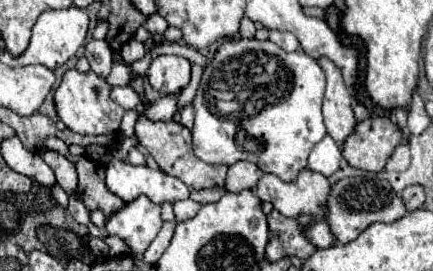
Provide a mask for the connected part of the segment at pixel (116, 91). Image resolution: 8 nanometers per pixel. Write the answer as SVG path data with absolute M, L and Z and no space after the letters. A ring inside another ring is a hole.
M117 86L117 88L113 88L111 96L113 96L113 100L115 100L117 104L121 104L125 110L141 106L141 96L137 96L137 92L133 92L133 88L129 88L129 86L123 86L123 88Z

